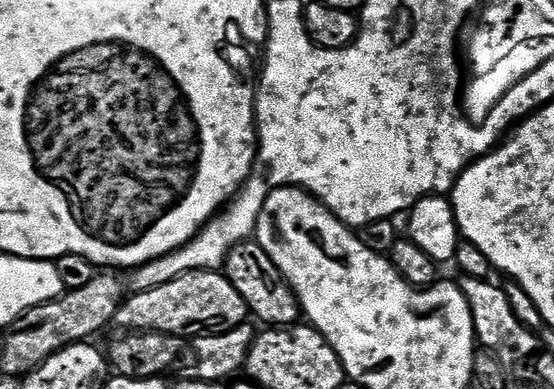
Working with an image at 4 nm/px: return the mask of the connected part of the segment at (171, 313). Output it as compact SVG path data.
M223 271L191 272L182 274L182 278L174 278L174 282L166 282L166 286L154 286L154 290L131 293L116 311L115 327L132 332L165 332L185 338L203 336L209 332L225 332L234 330L249 319L250 313L242 294L234 290L234 286Z

